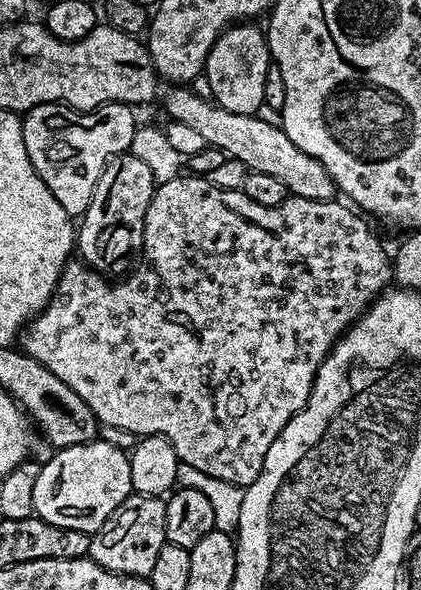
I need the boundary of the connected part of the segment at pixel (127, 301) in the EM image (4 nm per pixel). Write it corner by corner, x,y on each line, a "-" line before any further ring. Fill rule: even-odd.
180,174
169,182
156,185
151,206
147,206
143,246
136,267
124,278
110,282
80,259
70,259
61,271
53,297
20,333
20,347
26,356
35,358
44,368
51,370
59,382
67,382
67,386
71,386
71,390
75,390
75,394
79,394
79,398
91,406
104,427
106,424
109,428
118,428
121,434
133,432
138,438
167,438
167,442
175,446
180,463
195,466
195,470
203,470
203,474
211,474
211,478
248,486
263,471
263,462
271,442
279,438
283,426
291,422
293,415
303,410
325,357
354,323
365,315
370,304
390,287
390,253
385,253
380,238
373,236
364,219
364,215
358,214
348,203
337,198
308,200
290,195
279,206
259,206
259,202
251,202
244,191
220,188
206,177
196,174

